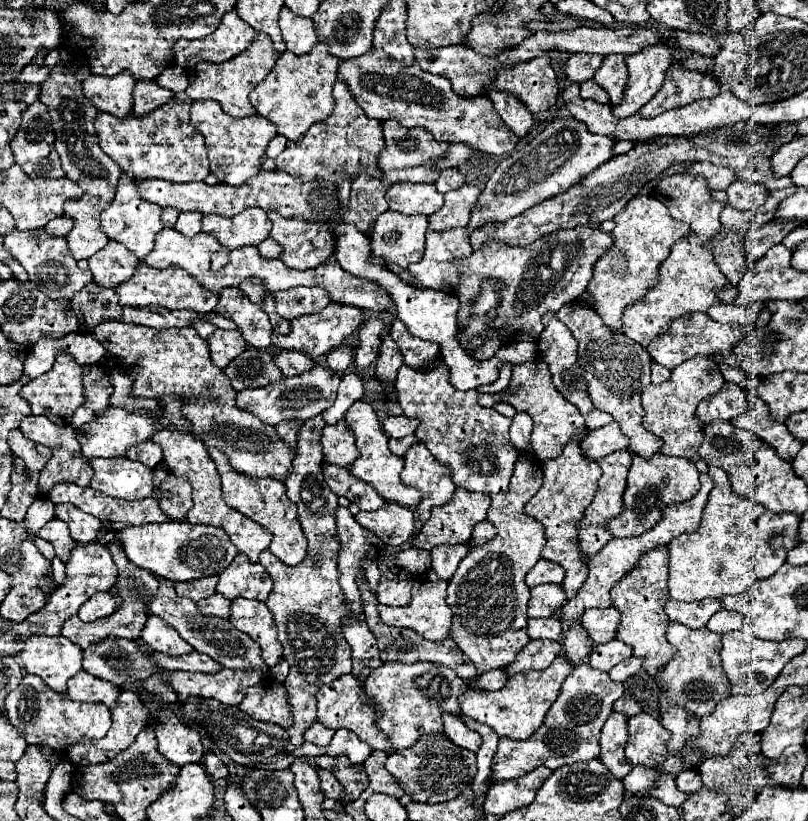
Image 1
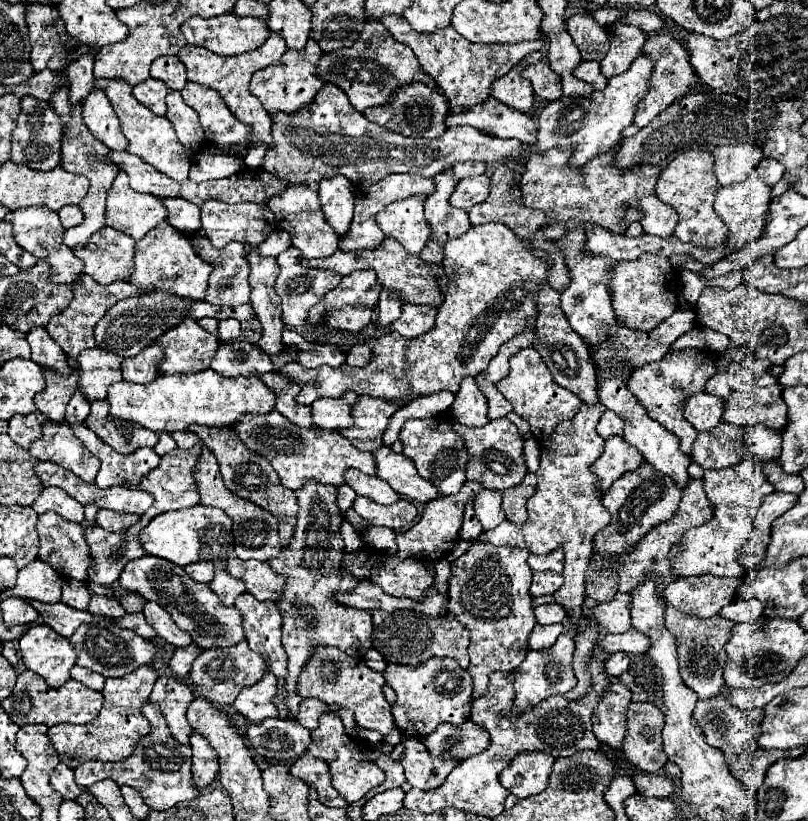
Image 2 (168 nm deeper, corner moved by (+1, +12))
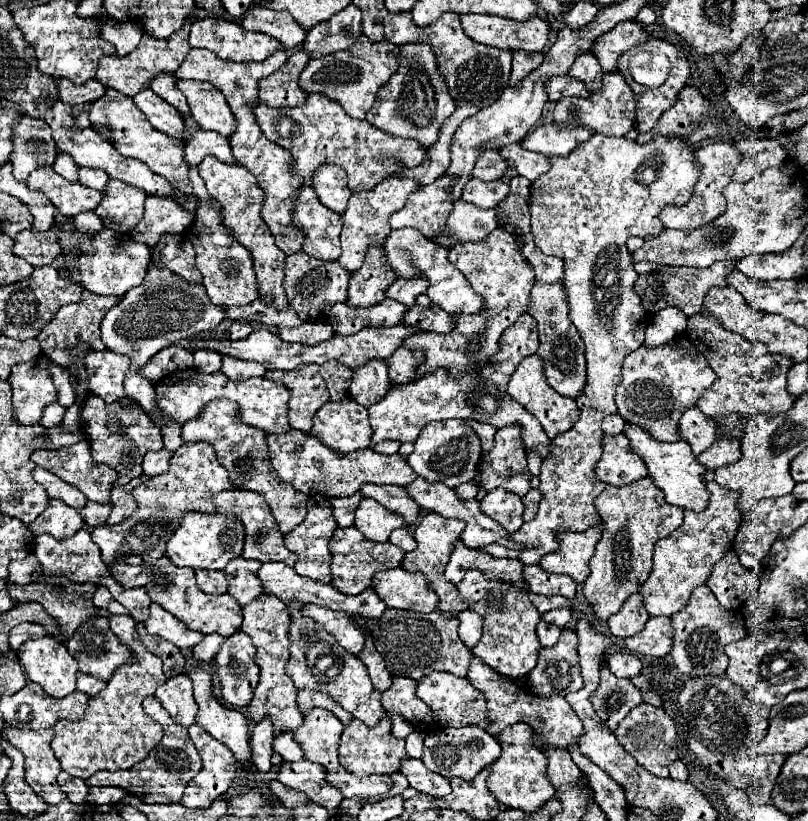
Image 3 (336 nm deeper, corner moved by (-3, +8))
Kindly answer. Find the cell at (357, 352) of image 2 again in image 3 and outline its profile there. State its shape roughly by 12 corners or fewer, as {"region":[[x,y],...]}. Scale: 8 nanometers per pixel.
{"region":[[388,365],[354,369],[350,397],[370,407],[388,393]]}

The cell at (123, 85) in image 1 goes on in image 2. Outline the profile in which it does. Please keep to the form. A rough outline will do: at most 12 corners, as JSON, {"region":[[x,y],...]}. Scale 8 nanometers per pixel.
{"region":[[96,79],[120,119],[128,153],[174,181],[190,157],[172,123],[144,109],[122,79]]}

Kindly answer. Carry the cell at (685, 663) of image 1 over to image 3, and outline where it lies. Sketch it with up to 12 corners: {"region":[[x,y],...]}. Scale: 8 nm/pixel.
{"region":[[706,585],[672,619],[672,659],[688,677],[724,677],[724,647],[746,635]]}

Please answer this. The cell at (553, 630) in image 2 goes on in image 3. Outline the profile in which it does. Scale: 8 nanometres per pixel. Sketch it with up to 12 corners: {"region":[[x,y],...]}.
{"region":[[540,621],[536,633],[542,647],[554,647],[562,629]]}

